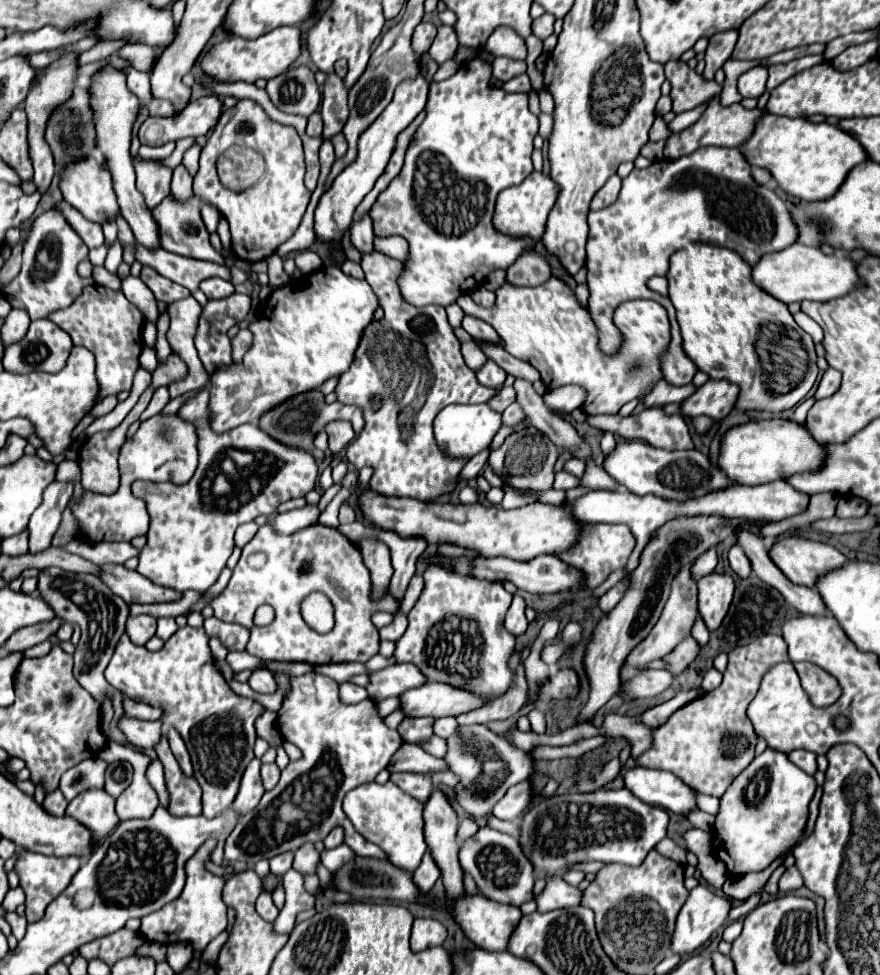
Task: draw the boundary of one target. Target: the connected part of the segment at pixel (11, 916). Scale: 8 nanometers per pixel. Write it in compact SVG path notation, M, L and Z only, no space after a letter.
M6 913L6 921L12 927L12 935L20 941L24 937L24 933L26 933L26 925L28 925L26 919L20 917L20 915L16 915L16 913Z

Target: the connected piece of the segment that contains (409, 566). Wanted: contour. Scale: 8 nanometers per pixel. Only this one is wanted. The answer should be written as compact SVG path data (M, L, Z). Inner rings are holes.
M380 531L378 537L382 543L388 545L392 551L392 565L394 565L394 575L390 583L390 595L398 601L398 605L404 599L408 581L416 573L416 561L420 553L426 551L426 543L422 539L400 539L392 531Z

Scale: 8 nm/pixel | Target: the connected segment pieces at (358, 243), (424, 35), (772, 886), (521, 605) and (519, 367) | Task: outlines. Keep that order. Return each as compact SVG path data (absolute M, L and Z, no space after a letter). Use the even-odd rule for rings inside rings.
M364 215L364 219L360 223L352 223L350 227L352 231L352 243L354 247L360 251L360 253L370 253L374 247L372 247L372 239L374 239L374 233L372 233L372 221L368 219L368 215Z
M420 23L412 35L412 49L416 55L424 55L436 37L436 27L432 23Z
M780 865L778 869L774 869L774 873L770 875L768 883L764 885L764 891L766 891L766 893L770 893L770 895L776 895L776 893L778 893L778 879L782 877L782 873L784 873L784 867L782 867L782 865Z
M514 595L512 599L512 605L506 613L506 629L512 633L512 635L522 635L526 629L528 629L528 619L524 615L526 611L526 601L518 595Z
M483 343L479 347L487 358L495 361L507 374L523 378L532 383L541 379L539 372L534 367L525 361L513 357L500 346Z

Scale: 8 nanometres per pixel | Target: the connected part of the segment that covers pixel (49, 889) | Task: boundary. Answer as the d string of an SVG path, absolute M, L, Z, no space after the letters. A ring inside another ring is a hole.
M20 849L20 857L18 857L18 863L14 869L18 871L20 887L26 893L24 905L26 905L26 919L30 923L38 921L44 915L50 901L56 899L68 887L68 883L72 881L72 877L80 869L80 865L82 865L82 859L74 857L74 855L70 855L70 857L48 857L48 855L36 855L36 853L32 855L32 853Z

